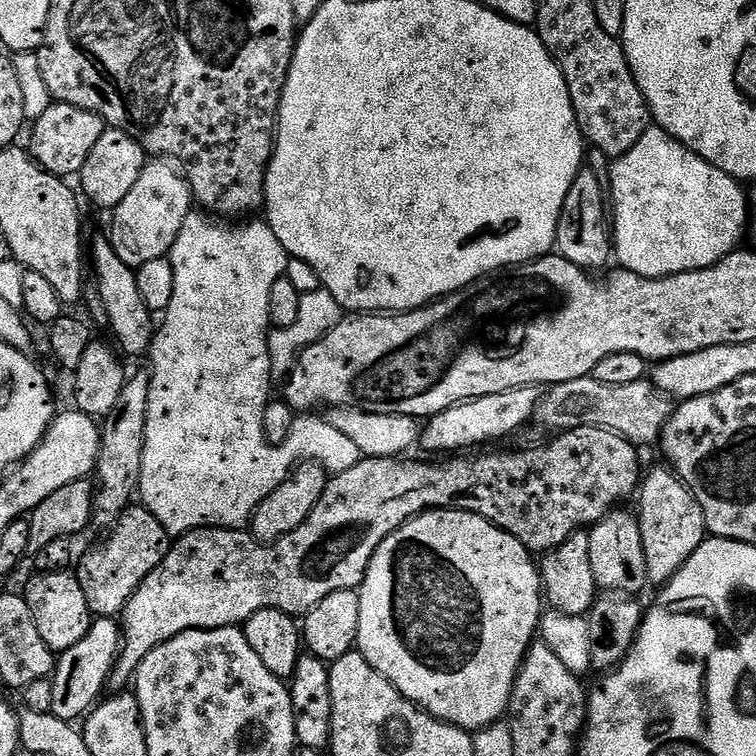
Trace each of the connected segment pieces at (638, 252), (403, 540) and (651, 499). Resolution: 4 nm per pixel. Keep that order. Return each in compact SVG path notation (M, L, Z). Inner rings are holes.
M649 126L634 142L634 150L615 157L612 164L610 193L614 202L614 256L619 267L646 280L657 280L683 272L693 272L722 262L741 247L744 227L748 224L748 200L741 181L710 166L666 130Z
M437 508L424 512L413 520L407 520L401 528L394 530L394 534L390 534L390 538L382 542L382 546L378 546L364 575L364 583L358 591L360 617L356 648L364 655L366 662L370 662L370 666L378 670L382 678L389 680L410 703L424 709L436 720L444 720L448 724L469 730L479 730L495 724L507 713L520 663L528 653L528 647L537 639L542 619L540 570L533 553L529 552L526 546L522 546L518 538L506 534L501 528L494 526L486 518L474 515L473 512L460 512L457 508Z
M667 466L647 469L638 489L640 512L638 519L642 530L642 550L646 550L646 574L652 586L663 586L686 566L690 554L698 550L706 539L708 527L702 514L702 506L694 498L679 476Z

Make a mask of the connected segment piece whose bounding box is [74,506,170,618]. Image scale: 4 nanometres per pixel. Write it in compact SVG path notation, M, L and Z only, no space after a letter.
M143 506L129 507L105 536L108 537L97 548L90 549L81 558L80 565L78 560L74 571L93 617L116 618L150 570L162 562L170 547L170 537L162 522Z

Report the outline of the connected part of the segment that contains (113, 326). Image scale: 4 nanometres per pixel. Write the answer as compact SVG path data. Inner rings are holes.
M107 235L96 236L92 240L92 252L90 248L90 272L96 275L95 295L100 296L106 306L108 323L107 331L112 331L116 339L115 347L125 357L140 356L152 347L154 335L154 313L142 302L142 293L138 291L138 278L136 269L126 266L118 254L114 254L114 246ZM153 320L153 324L152 324ZM124 352L125 353L124 353Z

